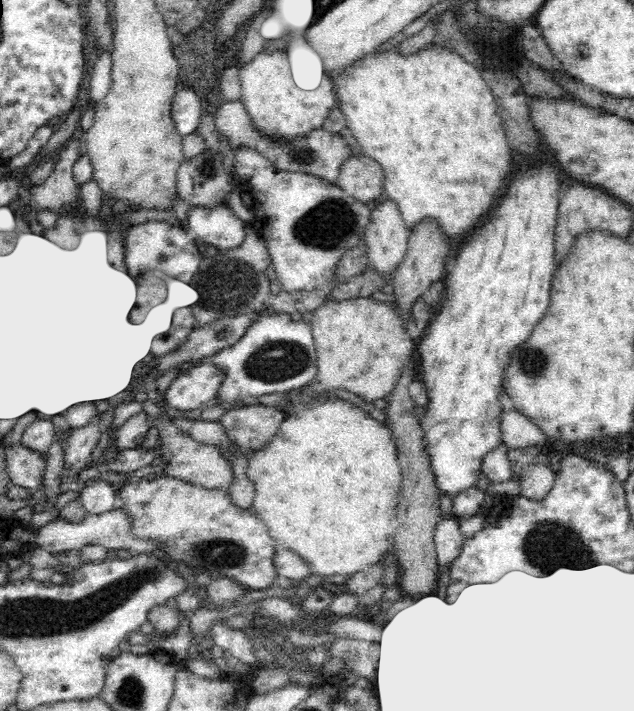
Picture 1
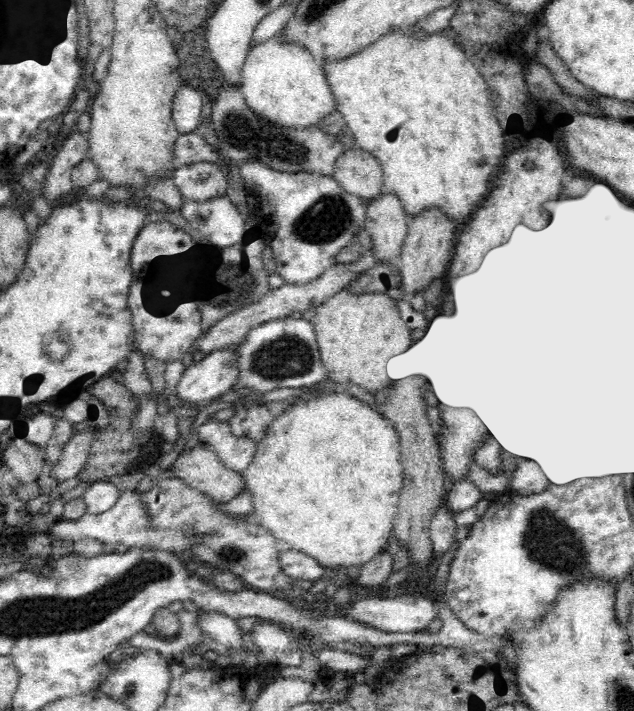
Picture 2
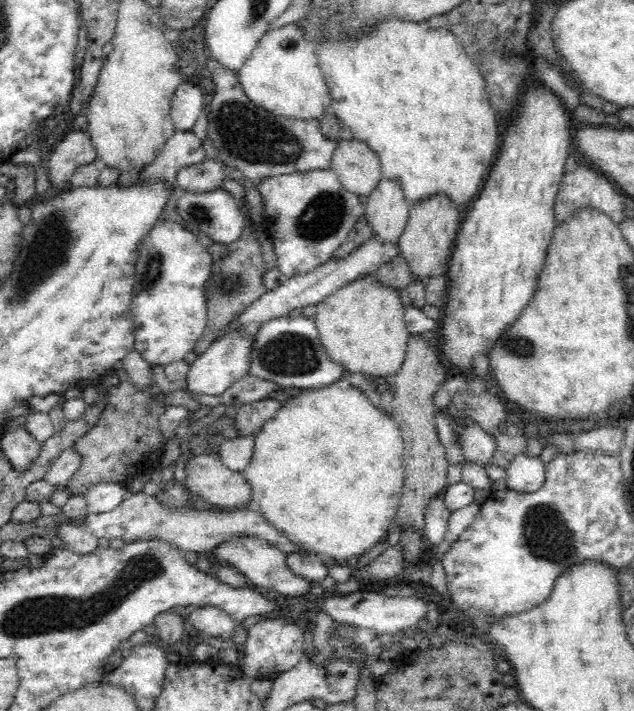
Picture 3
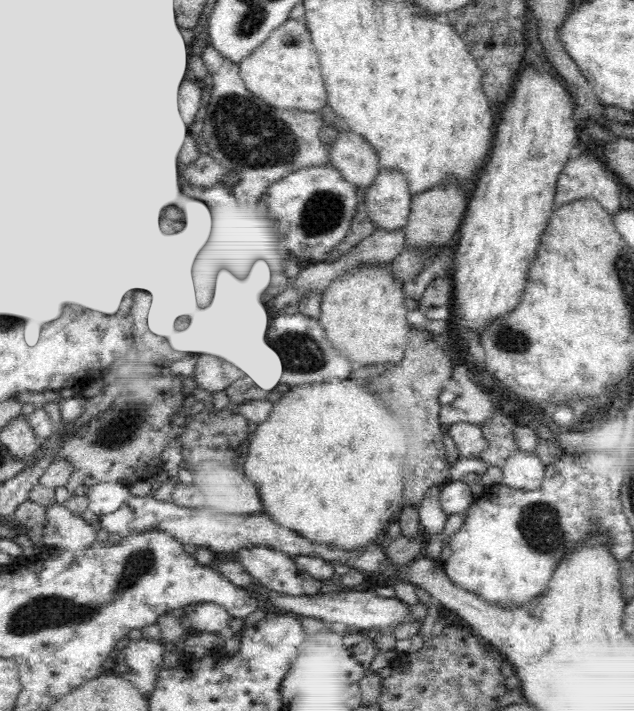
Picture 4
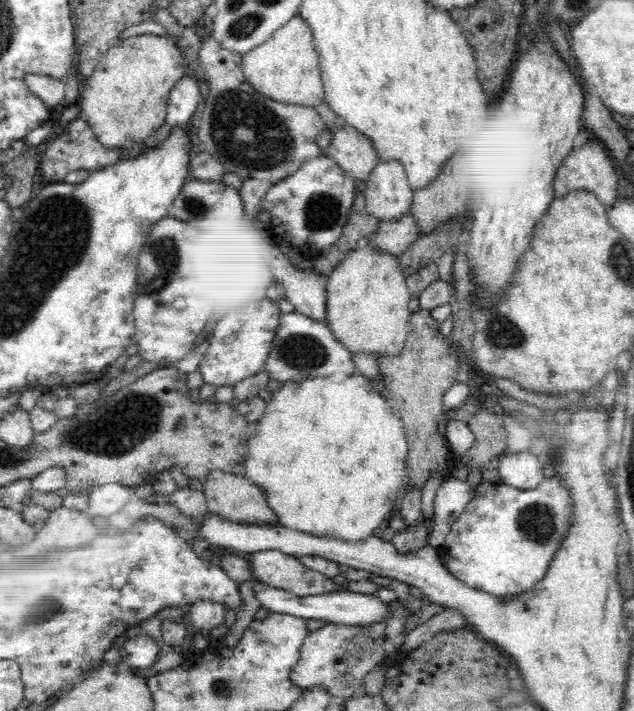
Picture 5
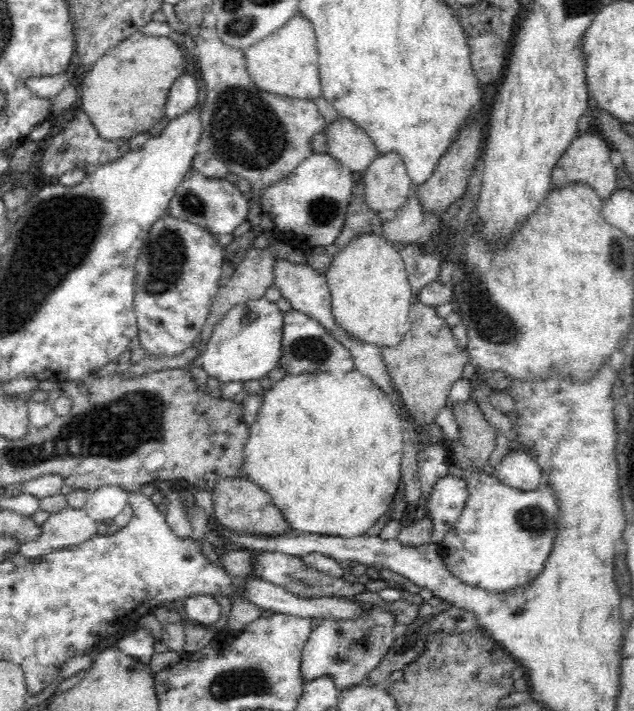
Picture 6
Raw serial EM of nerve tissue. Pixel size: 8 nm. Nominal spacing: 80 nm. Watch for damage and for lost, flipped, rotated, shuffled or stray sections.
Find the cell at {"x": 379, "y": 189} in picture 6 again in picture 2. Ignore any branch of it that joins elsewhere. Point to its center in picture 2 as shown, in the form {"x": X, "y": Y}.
{"x": 386, "y": 222}

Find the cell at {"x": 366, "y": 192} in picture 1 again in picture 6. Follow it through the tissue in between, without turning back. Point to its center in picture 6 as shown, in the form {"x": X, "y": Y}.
{"x": 350, "y": 146}

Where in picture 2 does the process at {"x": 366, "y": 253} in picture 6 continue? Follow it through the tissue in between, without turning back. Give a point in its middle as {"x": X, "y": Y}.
{"x": 361, "y": 339}

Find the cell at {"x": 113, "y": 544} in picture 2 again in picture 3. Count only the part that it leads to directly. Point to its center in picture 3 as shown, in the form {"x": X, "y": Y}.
{"x": 139, "y": 518}

